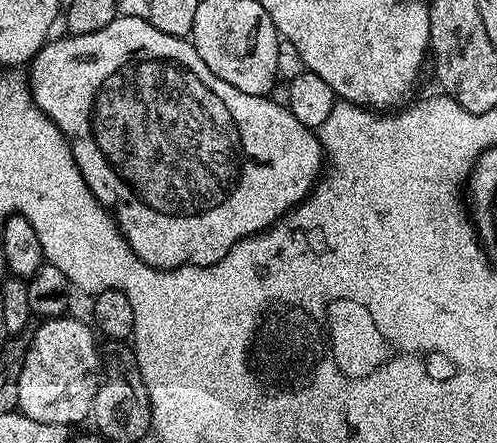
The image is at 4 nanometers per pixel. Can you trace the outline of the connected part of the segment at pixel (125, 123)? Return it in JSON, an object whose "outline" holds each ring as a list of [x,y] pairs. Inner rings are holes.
{"outline":[[[116,16],[97,32],[71,34],[67,38],[56,37],[48,41],[29,63],[31,95],[37,108],[41,108],[41,112],[45,112],[45,116],[49,116],[49,120],[53,120],[53,124],[57,124],[57,128],[66,136],[71,145],[73,160],[81,176],[85,176],[85,184],[91,189],[95,199],[113,215],[123,233],[123,239],[127,241],[129,248],[133,248],[138,258],[158,270],[175,270],[179,266],[212,266],[220,262],[242,238],[262,234],[287,211],[295,209],[300,202],[306,200],[325,166],[323,145],[319,142],[318,133],[312,127],[301,124],[301,120],[297,120],[297,116],[293,116],[286,105],[279,103],[278,106],[277,103],[270,102],[270,97],[241,92],[233,88],[233,84],[225,84],[225,80],[214,74],[209,64],[205,64],[205,60],[197,56],[195,47],[188,39],[169,36],[153,28],[146,17],[123,17]]]}

